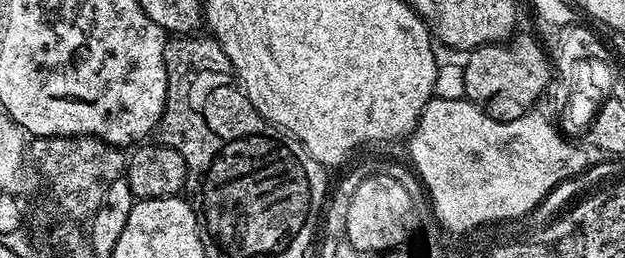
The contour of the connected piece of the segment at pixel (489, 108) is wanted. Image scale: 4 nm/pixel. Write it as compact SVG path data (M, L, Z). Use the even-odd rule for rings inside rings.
M521 32L515 33L509 40L478 46L469 51L465 58L461 93L488 116L501 122L531 113L550 82L550 70L552 74L552 58L550 62L549 56L532 35Z

